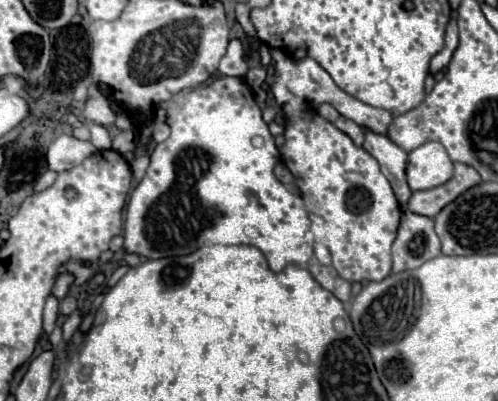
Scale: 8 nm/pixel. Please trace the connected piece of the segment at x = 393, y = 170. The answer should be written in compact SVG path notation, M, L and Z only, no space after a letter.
M366 131L364 149L378 161L382 173L388 177L394 195L398 197L402 213L406 211L408 199L412 195L408 181L406 181L406 165L408 165L408 153L400 149L394 141L390 141L384 135L376 135L372 131Z

